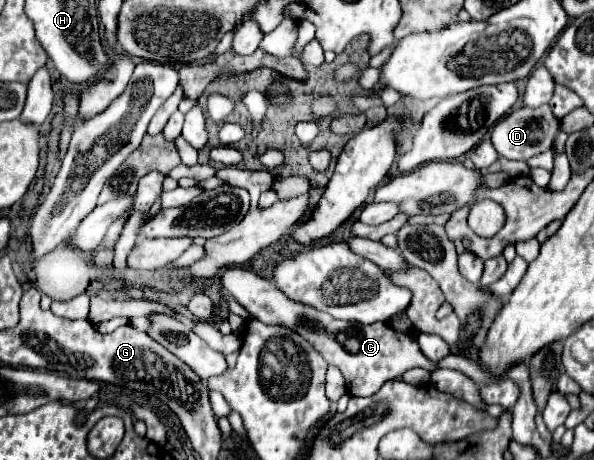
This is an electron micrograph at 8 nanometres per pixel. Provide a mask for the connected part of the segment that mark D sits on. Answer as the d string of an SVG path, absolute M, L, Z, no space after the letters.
M543 105L537 109L519 107L519 109L509 111L505 117L501 117L497 121L495 129L491 131L491 141L501 157L515 159L515 161L527 161L527 159L547 151L553 145L557 131L559 131L559 119L551 113L549 105Z

